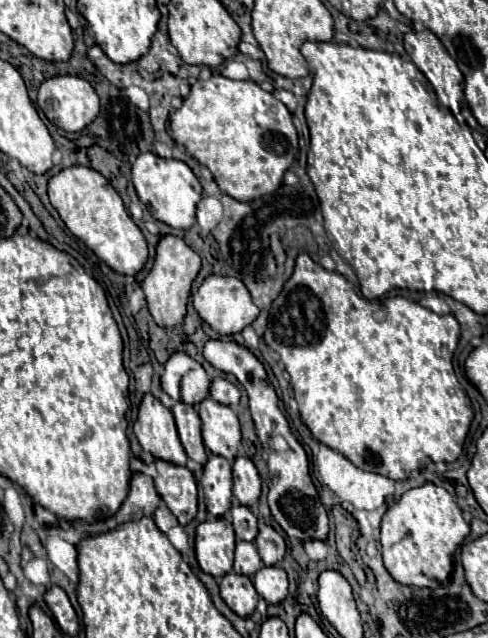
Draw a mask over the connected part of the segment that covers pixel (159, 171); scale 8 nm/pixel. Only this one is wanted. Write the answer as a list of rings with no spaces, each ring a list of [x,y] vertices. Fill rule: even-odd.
[[[147,151],[135,159],[131,173],[133,173],[133,185],[137,189],[139,199],[147,205],[149,213],[155,219],[175,229],[189,229],[195,225],[195,205],[201,199],[203,189],[195,173],[183,161],[161,159],[159,155]]]

